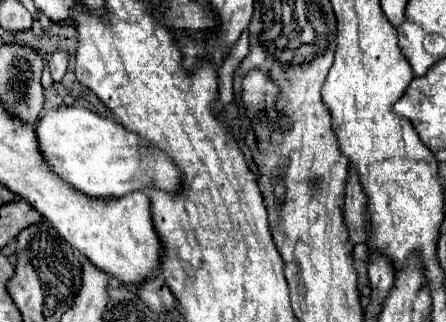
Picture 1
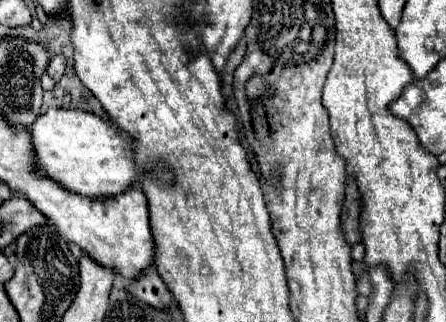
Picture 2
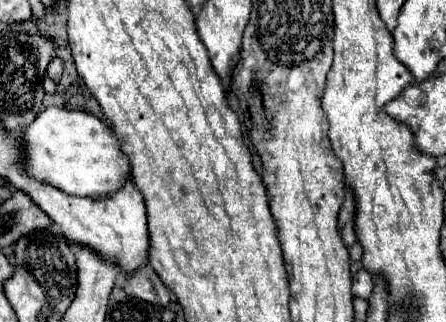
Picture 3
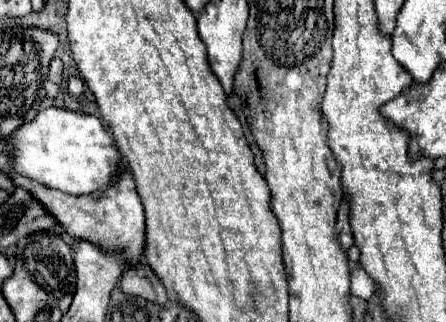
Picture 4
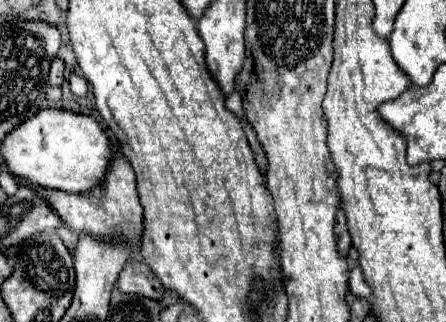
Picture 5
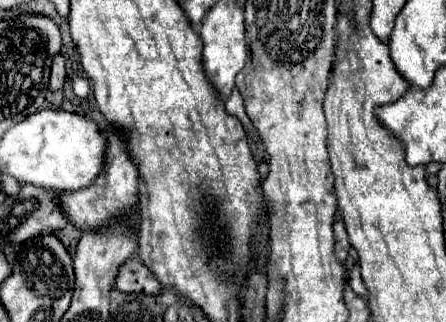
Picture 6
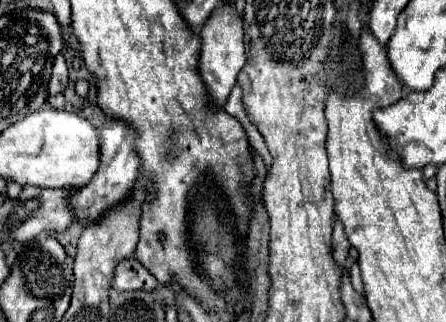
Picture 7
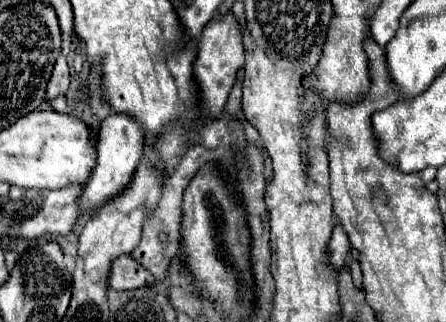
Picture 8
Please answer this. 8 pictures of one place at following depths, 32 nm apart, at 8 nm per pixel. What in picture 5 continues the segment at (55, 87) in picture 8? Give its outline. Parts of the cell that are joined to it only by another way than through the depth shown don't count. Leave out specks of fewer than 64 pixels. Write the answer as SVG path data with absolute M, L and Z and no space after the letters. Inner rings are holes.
M54 58L52 60L48 78L50 78L50 84L52 86L62 86L62 82L64 82L64 62L60 58Z

